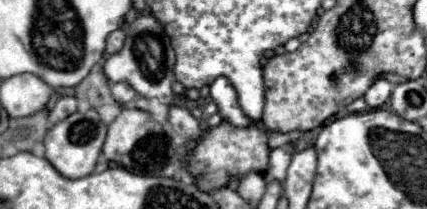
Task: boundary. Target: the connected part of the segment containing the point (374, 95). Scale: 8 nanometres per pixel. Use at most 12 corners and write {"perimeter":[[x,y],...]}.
{"perimeter":[[379,78],[365,92],[371,108],[379,108],[391,96],[389,80]]}

